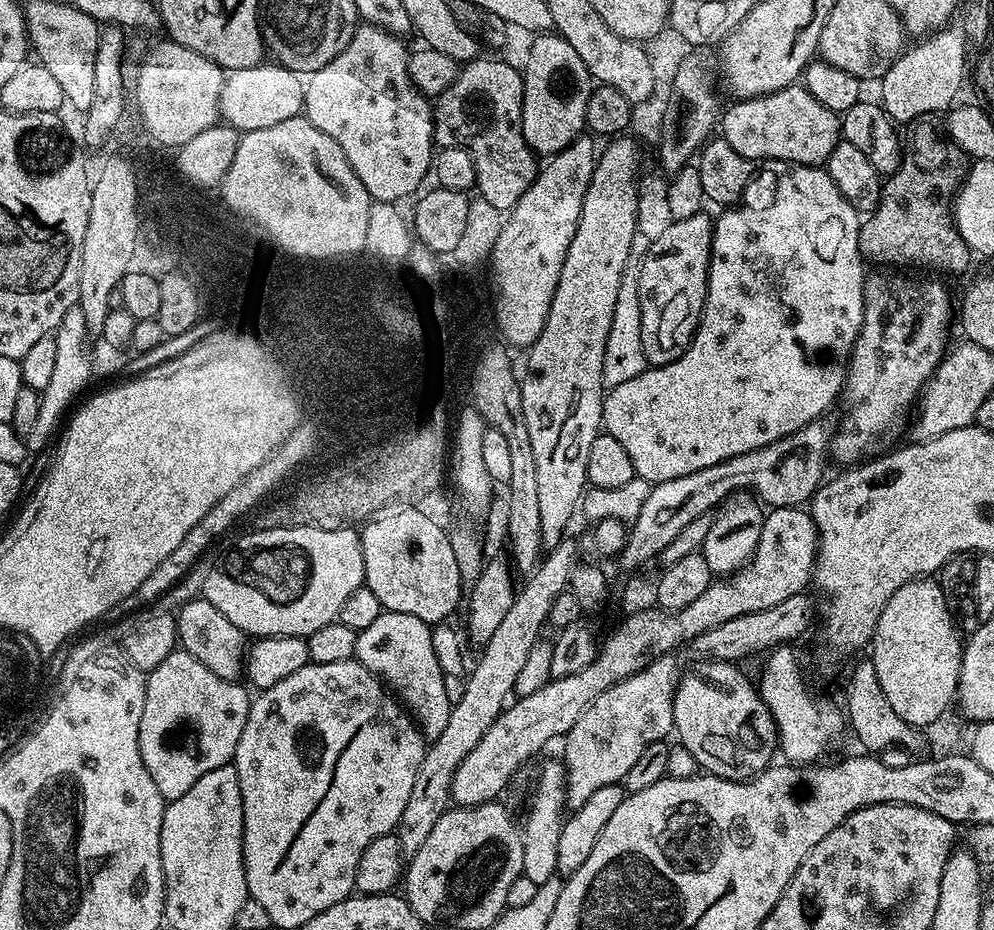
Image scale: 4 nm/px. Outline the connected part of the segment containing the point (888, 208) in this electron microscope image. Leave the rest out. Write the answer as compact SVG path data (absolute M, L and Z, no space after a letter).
M920 136L916 140L916 148L903 153L898 170L883 181L880 200L870 214L860 221L858 234L858 250L869 265L893 264L896 270L912 270L908 268L930 268L952 274L960 274L967 270L972 253L965 240L957 232L952 217L952 205L956 193L964 183L966 175L966 157L961 148L951 142L943 142L936 136Z

